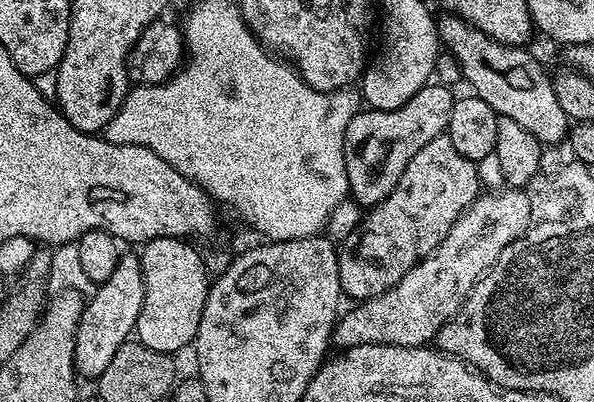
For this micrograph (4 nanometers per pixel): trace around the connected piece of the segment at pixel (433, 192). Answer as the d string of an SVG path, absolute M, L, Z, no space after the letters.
M448 133L435 136L403 168L403 176L399 176L399 184L390 194L380 202L379 205L372 207L358 222L357 227L344 238L340 243L337 263L339 264L339 280L341 281L341 293L353 297L353 300L364 300L374 298L377 294L387 292L415 264L419 264L427 255L445 239L447 232L459 220L459 216L465 209L472 204L479 193L479 179L477 177L477 163L467 160L467 156L461 155L451 144Z

